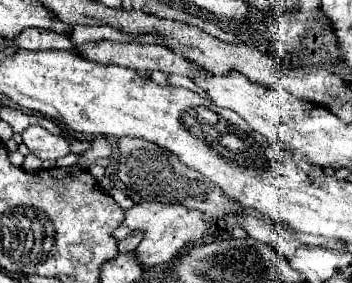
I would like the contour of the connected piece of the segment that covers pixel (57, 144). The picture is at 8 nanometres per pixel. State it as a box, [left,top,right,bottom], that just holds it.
[22,126,70,160]

